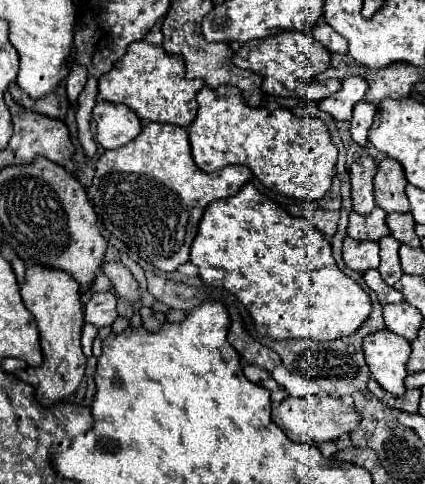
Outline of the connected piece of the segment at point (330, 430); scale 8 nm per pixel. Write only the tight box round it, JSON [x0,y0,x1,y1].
[272,395,360,445]

